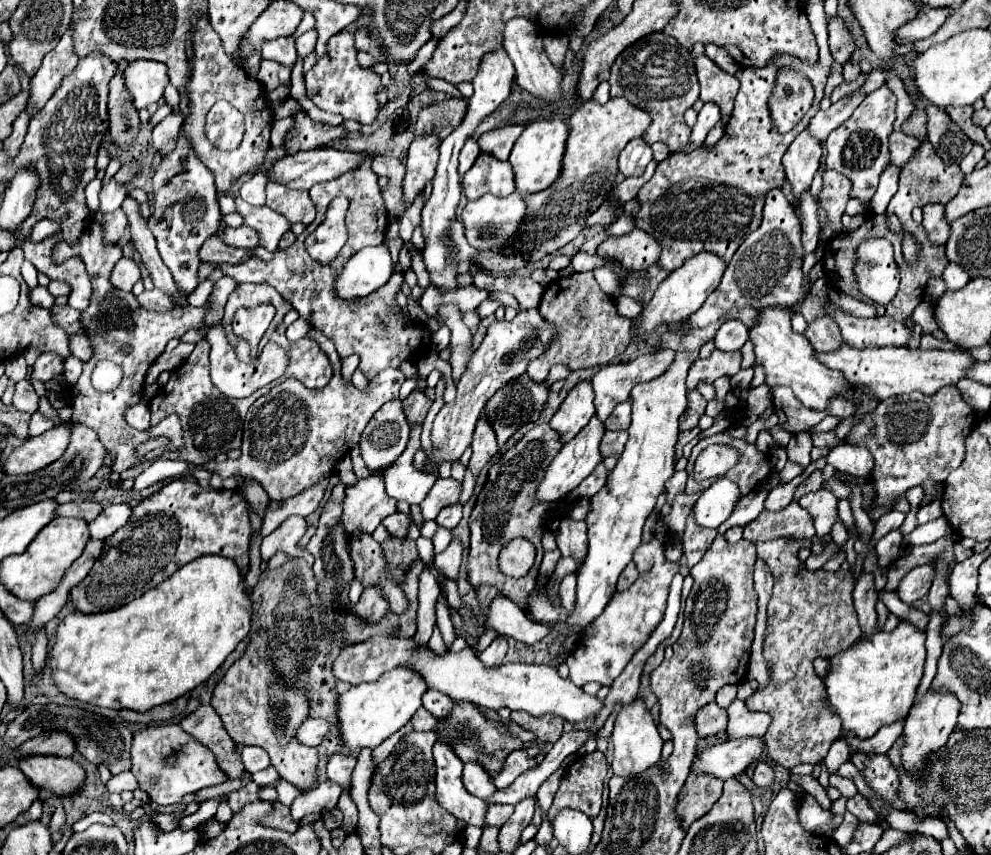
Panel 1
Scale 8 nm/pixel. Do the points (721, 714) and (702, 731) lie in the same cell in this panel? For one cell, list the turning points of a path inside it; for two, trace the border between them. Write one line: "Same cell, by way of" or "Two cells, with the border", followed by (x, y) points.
Same cell, by way of (715, 725)

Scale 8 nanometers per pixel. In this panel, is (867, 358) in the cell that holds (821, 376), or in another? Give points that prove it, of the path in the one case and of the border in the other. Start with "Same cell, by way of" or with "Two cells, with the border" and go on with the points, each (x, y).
Two cells, with the border (816, 352), (817, 359), (820, 359), (823, 365), (843, 373), (845, 379), (852, 386), (868, 387), (880, 400)

